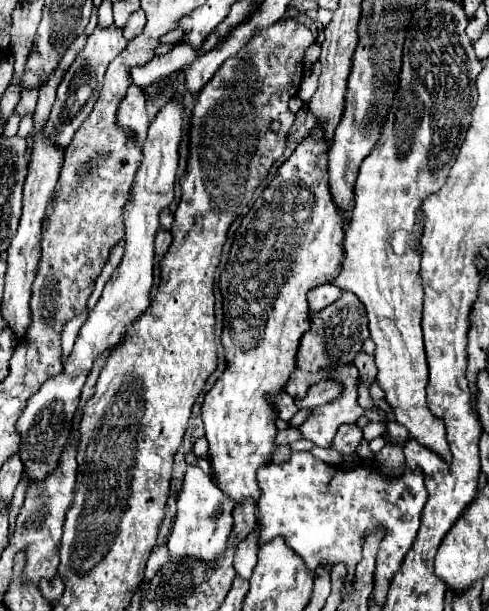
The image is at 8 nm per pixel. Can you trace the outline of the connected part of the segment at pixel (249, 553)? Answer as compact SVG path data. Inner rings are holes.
M253 532L247 540L243 540L237 546L235 564L233 564L237 576L241 576L243 580L249 580L251 572L253 572L253 566L255 566L255 560L257 560L257 548L255 548L255 532Z

